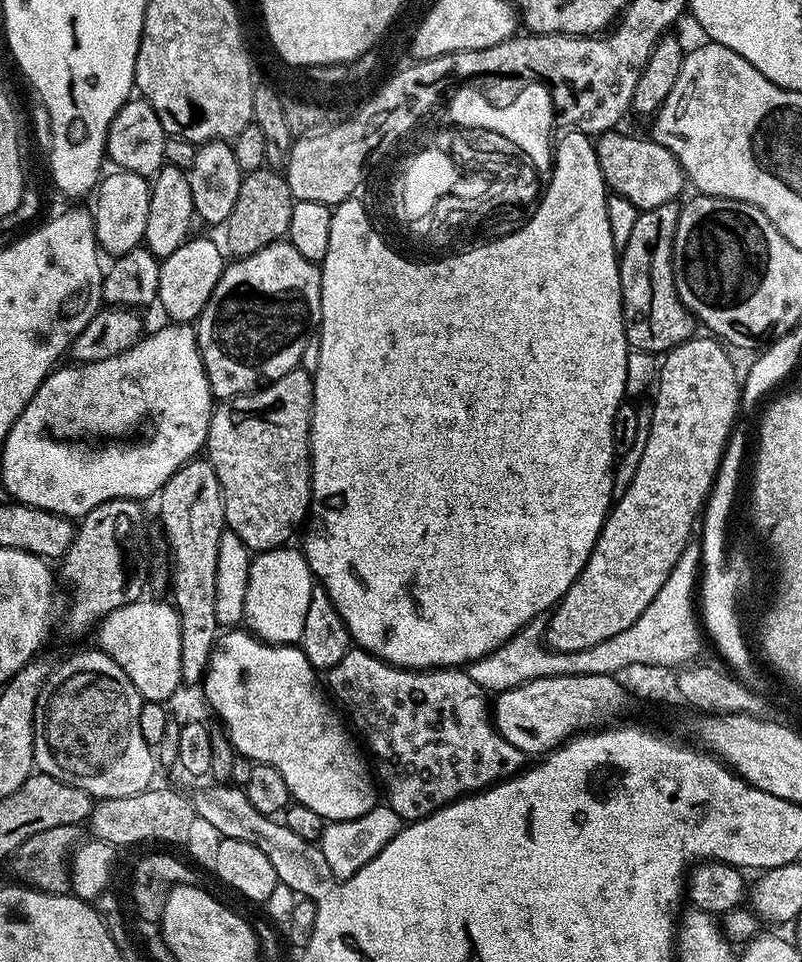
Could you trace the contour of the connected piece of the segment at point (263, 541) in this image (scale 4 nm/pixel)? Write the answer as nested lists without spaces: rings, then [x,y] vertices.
[[[298,367],[290,374],[278,378],[272,384],[266,384],[246,396],[233,396],[231,400],[219,401],[213,407],[210,426],[208,427],[208,442],[206,459],[211,464],[214,474],[220,483],[220,492],[224,496],[224,523],[238,536],[245,546],[253,553],[265,552],[271,548],[287,545],[296,527],[299,529],[305,523],[312,503],[312,457],[310,455],[310,437],[312,434],[312,378],[313,373]]]

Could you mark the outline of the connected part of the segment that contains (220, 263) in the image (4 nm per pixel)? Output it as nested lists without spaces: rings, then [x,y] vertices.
[[[198,236],[188,239],[185,244],[178,246],[178,250],[174,250],[174,254],[160,260],[156,295],[158,308],[168,315],[169,321],[177,324],[192,324],[199,320],[206,302],[210,302],[210,294],[214,294],[214,286],[218,286],[218,278],[226,267],[222,248],[220,253],[220,248],[214,241]]]

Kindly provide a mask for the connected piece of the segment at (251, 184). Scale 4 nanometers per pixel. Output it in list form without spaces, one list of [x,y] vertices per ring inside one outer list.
[[[262,166],[253,172],[243,173],[238,186],[238,199],[234,201],[234,210],[230,210],[228,223],[222,232],[228,239],[227,251],[233,257],[249,256],[266,246],[285,239],[290,226],[290,214],[293,206],[292,191],[287,179],[279,171]]]

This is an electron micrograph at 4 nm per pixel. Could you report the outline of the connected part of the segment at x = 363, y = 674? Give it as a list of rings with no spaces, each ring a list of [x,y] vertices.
[[[353,646],[338,666],[327,669],[326,676],[327,691],[344,703],[343,711],[348,711],[356,723],[355,731],[364,735],[370,756],[372,751],[374,776],[382,789],[383,799],[384,796],[388,799],[385,800],[387,807],[392,808],[401,821],[426,818],[442,805],[459,800],[461,796],[471,796],[473,792],[483,792],[517,775],[525,767],[524,752],[510,746],[510,742],[502,738],[490,711],[489,697],[463,667],[399,668],[365,652],[363,648]]]

